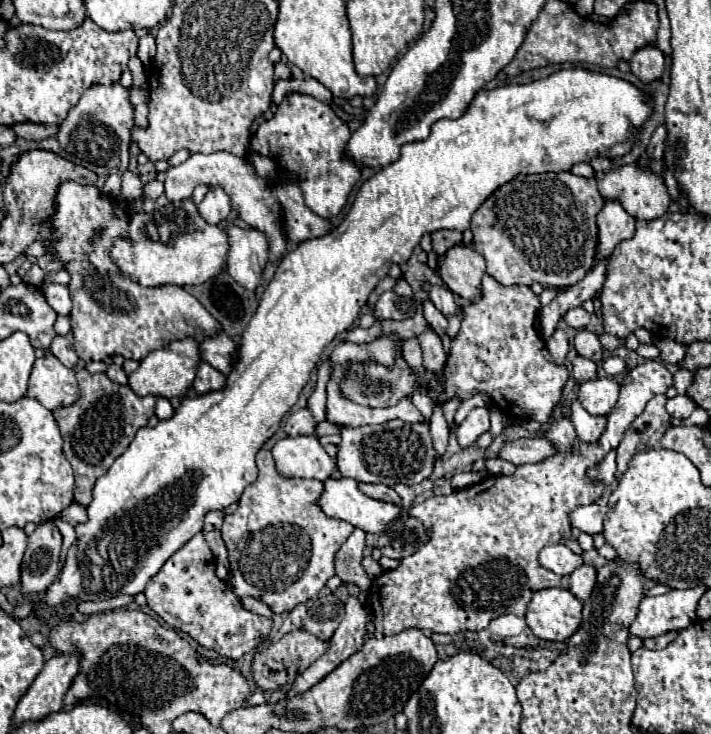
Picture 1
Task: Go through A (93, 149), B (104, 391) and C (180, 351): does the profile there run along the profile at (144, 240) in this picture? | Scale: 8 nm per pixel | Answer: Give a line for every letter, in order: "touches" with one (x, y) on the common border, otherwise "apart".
A: apart
B: apart
C: apart

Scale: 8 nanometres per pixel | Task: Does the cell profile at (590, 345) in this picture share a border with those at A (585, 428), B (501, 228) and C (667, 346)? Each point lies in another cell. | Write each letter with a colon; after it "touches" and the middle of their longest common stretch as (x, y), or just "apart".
A: apart
B: apart
C: apart

